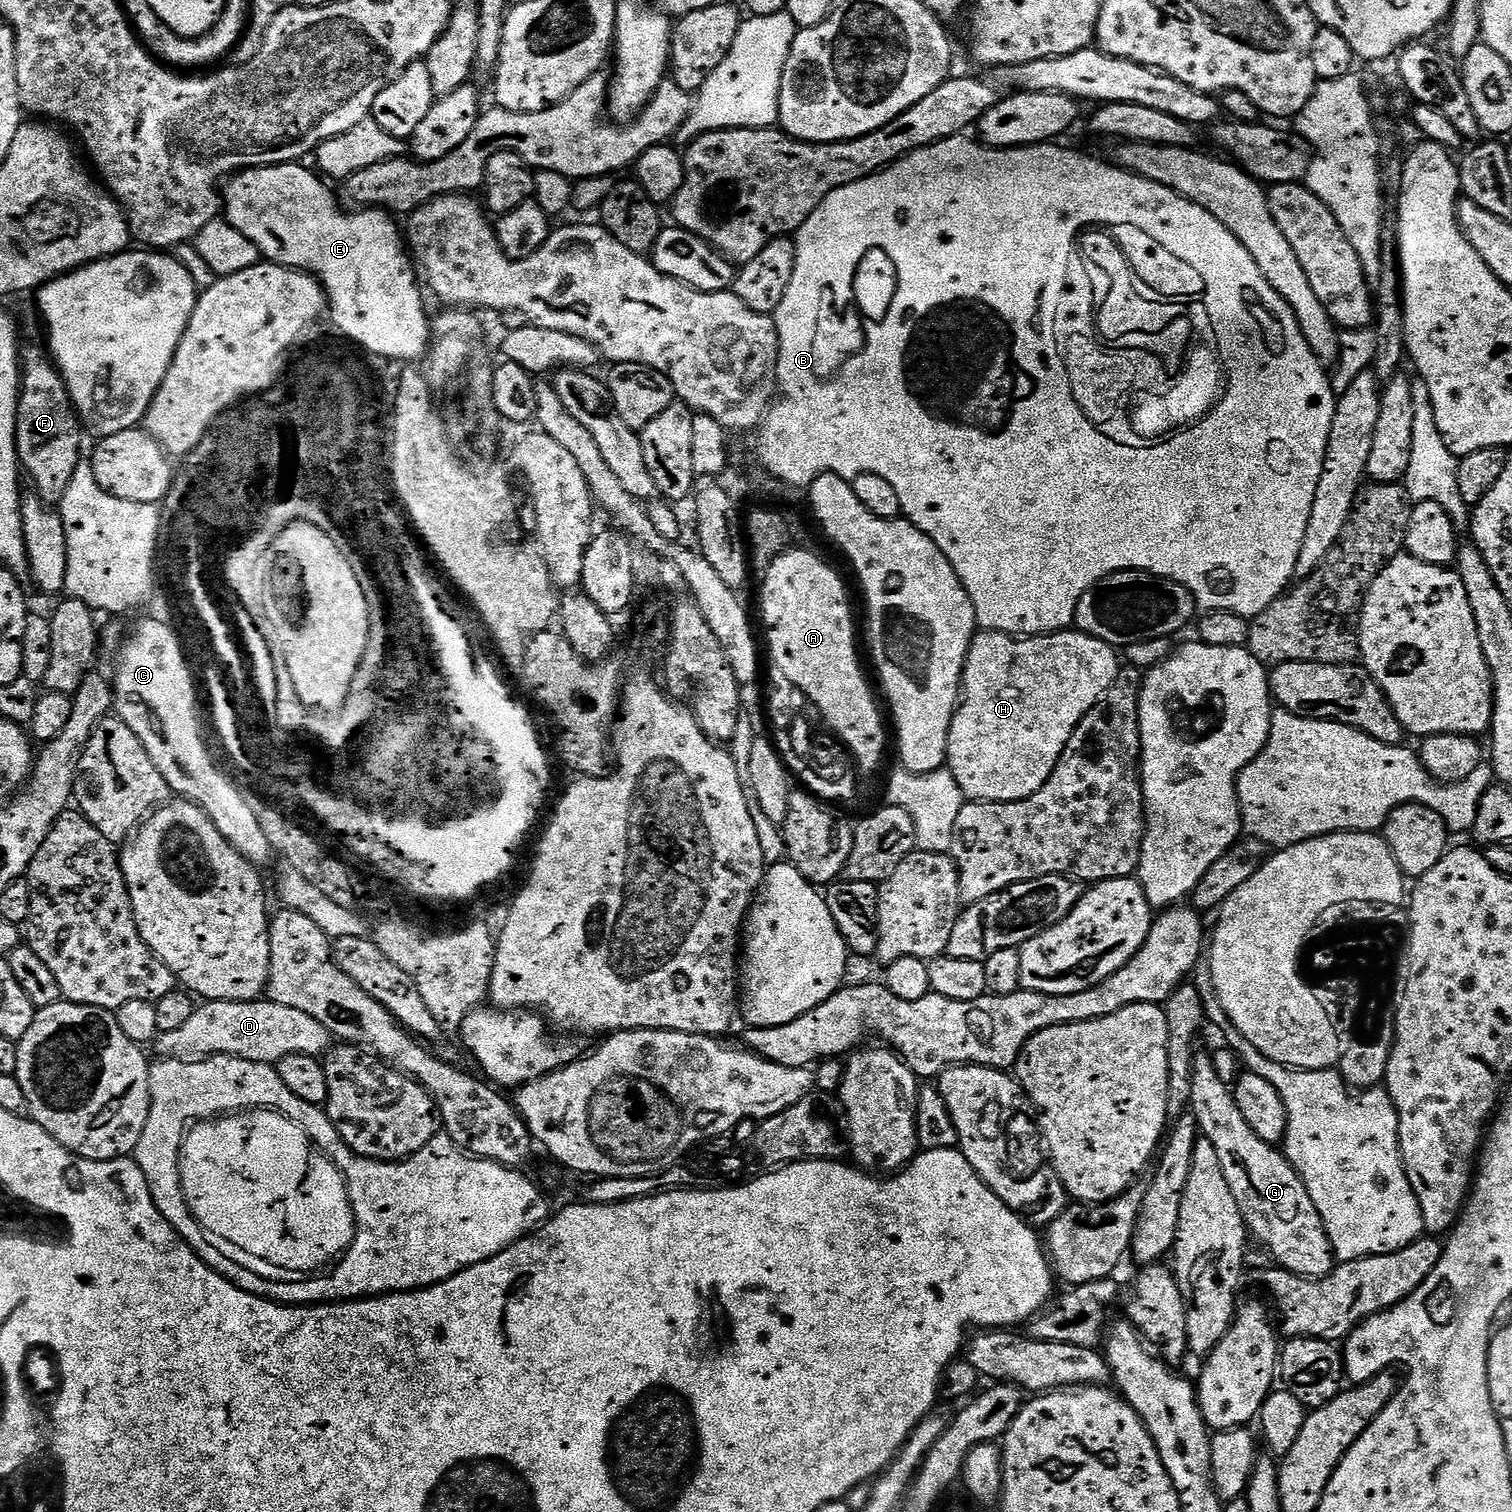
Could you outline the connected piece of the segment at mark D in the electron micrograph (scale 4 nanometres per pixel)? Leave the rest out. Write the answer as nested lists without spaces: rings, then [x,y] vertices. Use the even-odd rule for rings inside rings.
[[[267,998],[209,1000],[196,1007],[194,1014],[190,1014],[190,1019],[179,1030],[161,1032],[154,1041],[154,1049],[157,1057],[169,1060],[237,1056],[250,1062],[275,1066],[290,1054],[323,1057],[333,1040],[318,1018],[310,1018],[310,1014],[294,1010],[294,1006],[278,1006],[278,1002]]]

